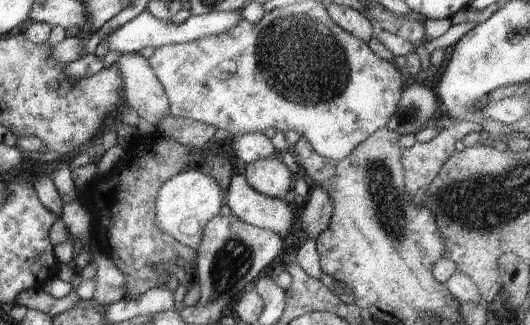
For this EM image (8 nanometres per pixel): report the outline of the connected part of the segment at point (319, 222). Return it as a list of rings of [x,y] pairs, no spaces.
[[[315,186],[299,218],[299,228],[315,239],[329,226],[333,203],[325,189]]]

